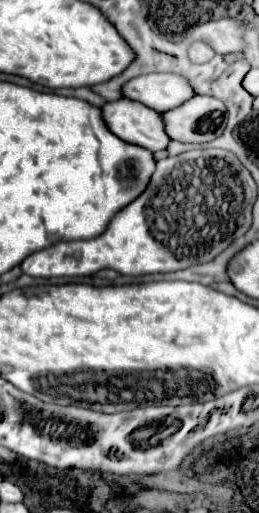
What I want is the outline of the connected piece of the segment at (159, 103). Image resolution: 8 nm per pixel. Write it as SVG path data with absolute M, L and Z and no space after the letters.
M142 74L122 86L122 98L140 102L156 112L166 112L176 104L186 102L192 94L190 84L174 74Z

